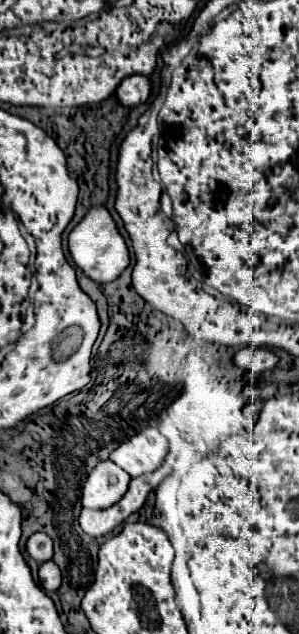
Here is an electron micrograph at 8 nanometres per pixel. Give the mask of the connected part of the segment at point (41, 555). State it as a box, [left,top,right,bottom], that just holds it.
[26,533,54,563]

